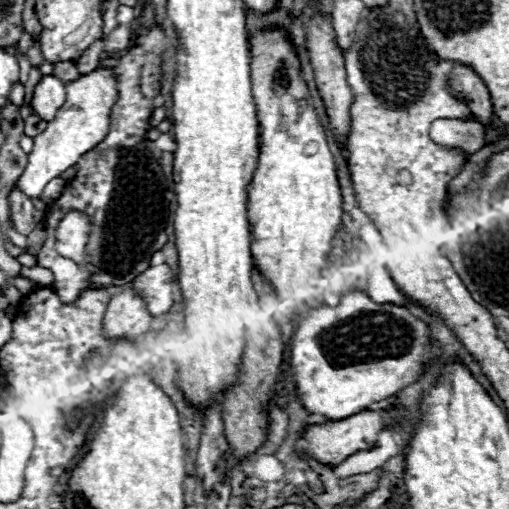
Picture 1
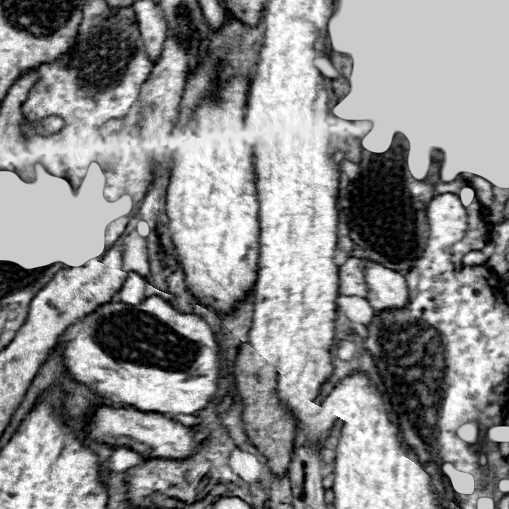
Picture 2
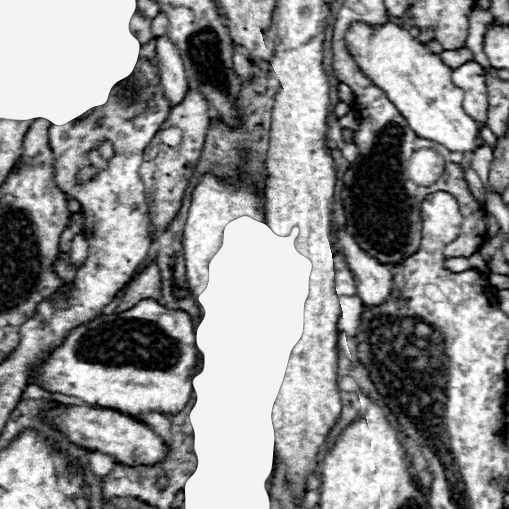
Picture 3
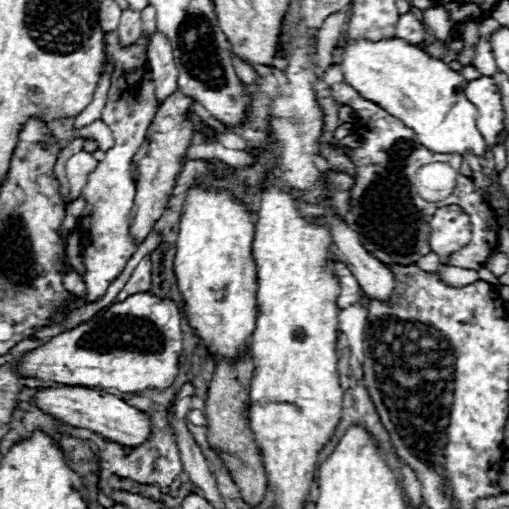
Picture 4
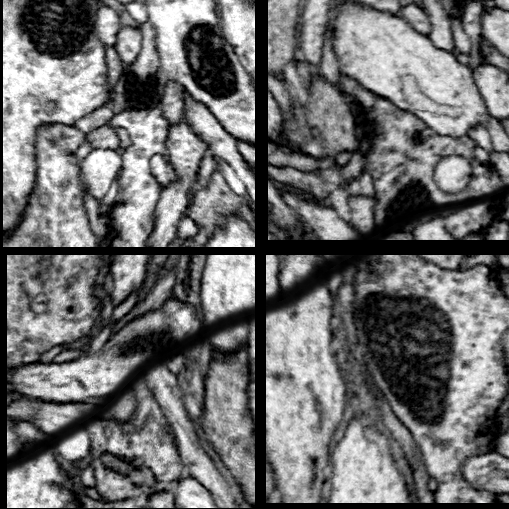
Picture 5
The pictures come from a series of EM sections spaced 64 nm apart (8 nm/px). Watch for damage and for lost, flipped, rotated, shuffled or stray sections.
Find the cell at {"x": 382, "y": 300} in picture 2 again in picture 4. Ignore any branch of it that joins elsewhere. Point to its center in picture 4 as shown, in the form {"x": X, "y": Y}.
{"x": 376, "y": 280}

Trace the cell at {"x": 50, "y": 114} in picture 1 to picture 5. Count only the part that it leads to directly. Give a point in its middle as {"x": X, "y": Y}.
{"x": 500, "y": 91}

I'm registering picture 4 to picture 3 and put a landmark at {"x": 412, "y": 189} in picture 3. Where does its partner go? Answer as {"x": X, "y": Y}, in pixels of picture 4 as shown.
{"x": 420, "y": 201}

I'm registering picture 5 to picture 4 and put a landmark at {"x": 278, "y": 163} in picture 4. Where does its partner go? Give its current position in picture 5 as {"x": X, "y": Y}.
{"x": 303, "y": 180}

